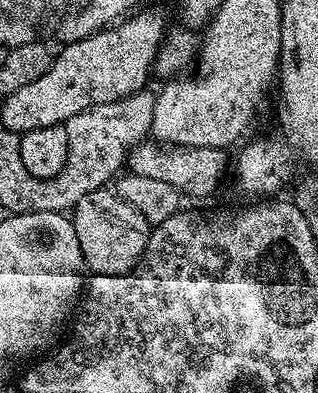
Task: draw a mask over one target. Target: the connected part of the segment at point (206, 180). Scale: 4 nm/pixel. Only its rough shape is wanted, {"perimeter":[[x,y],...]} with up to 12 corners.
{"perimeter":[[144,140],[127,151],[137,176],[207,198],[223,182],[228,151]]}

